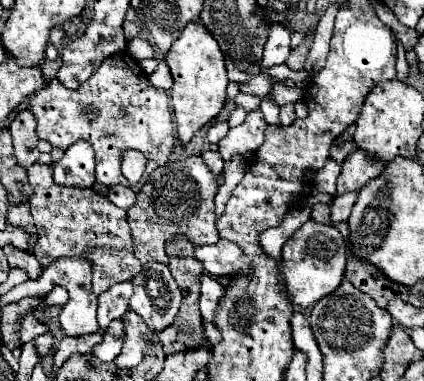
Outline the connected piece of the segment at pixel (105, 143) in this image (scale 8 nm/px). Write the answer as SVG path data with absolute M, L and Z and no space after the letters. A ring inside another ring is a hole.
M129 52L109 56L77 90L67 90L57 80L51 80L43 90L31 96L29 110L37 118L37 136L51 146L67 150L79 140L89 142L97 154L95 178L105 186L127 184L133 192L139 192L149 180L149 174L167 162L175 144L169 98L165 90L149 84L147 74ZM129 148L143 152L147 158L147 170L137 184L129 184L121 174L121 152Z

